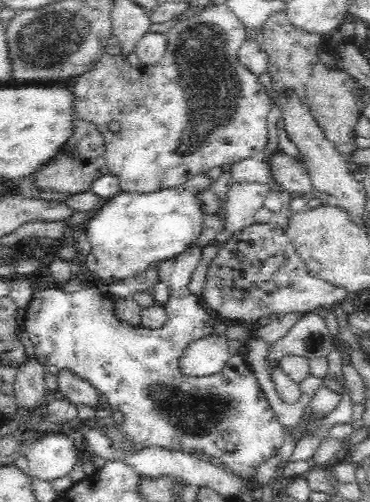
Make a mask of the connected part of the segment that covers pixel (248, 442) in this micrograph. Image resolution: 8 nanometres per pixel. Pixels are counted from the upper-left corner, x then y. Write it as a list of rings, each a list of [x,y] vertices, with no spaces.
[[[191,246],[173,259],[147,267],[148,271],[157,273],[160,282],[172,287],[167,318],[158,328],[133,327],[118,320],[112,311],[112,300],[96,285],[86,287],[83,292],[65,293],[51,284],[45,290],[33,293],[25,309],[24,326],[35,355],[45,367],[58,366],[75,372],[106,398],[110,408],[122,414],[122,422],[118,424],[112,420],[102,422],[102,435],[114,446],[124,441],[122,448],[128,445],[130,451],[160,448],[172,453],[200,454],[202,459],[216,460],[224,466],[222,469],[226,473],[240,479],[244,486],[252,486],[258,466],[276,455],[290,432],[283,432],[247,360],[238,360],[238,368],[234,370],[222,369],[204,377],[186,377],[178,368],[178,358],[190,342],[214,333],[216,316],[202,306],[199,296],[189,289],[190,280],[202,260],[202,251],[200,247]]]

